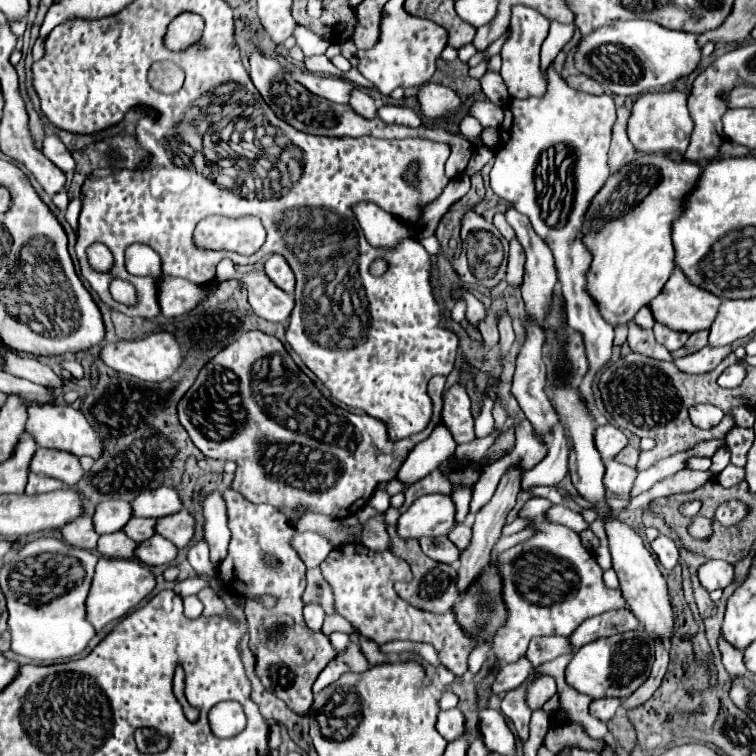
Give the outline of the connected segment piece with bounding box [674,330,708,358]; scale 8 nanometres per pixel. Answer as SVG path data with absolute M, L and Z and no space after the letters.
M700 330L700 332L690 334L688 342L686 342L680 350L676 350L674 356L676 356L676 358L688 356L688 354L692 354L692 352L698 352L698 350L704 348L704 346L708 346L708 330Z

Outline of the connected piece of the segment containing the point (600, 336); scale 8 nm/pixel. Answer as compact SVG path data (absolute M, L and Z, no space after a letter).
M551 64L547 69L548 90L544 96L530 96L524 100L510 98L502 110L504 110L504 122L500 124L500 144L494 158L494 166L490 172L490 186L492 190L506 202L510 202L518 212L530 218L536 234L550 246L556 268L558 268L558 280L562 284L562 292L566 298L566 312L568 312L568 326L584 336L586 344L586 356L590 362L590 372L582 378L578 390L586 402L588 408L594 404L594 392L592 386L596 382L596 376L602 372L604 366L612 360L612 346L614 346L614 330L610 324L606 324L594 300L586 292L586 272L590 266L590 252L582 244L582 222L584 212L594 198L594 194L604 186L606 178L610 176L608 168L608 146L610 146L610 132L616 122L616 106L614 98L610 94L586 94L570 88L560 74L557 74Z

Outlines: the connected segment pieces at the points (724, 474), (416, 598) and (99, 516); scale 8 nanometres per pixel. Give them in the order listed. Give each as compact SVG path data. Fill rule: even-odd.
M728 464L720 474L718 474L718 482L724 486L724 488L732 488L736 486L738 482L742 482L746 476L746 470L740 468L740 466L734 466L734 464Z
M388 526L388 534L390 534L390 552L394 556L400 556L404 562L408 562L412 568L412 574L414 574L414 580L410 584L402 584L402 582L396 584L396 592L400 594L400 598L404 598L414 608L420 608L420 610L426 610L432 614L450 612L452 604L460 596L460 592L456 588L456 570L448 564L442 564L442 562L436 562L436 560L424 556L418 540L402 540L396 534L394 526Z
M108 500L104 504L98 504L92 516L94 528L98 534L110 534L122 530L122 526L130 520L132 508L124 500Z

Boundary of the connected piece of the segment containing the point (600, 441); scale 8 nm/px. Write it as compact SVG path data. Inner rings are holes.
M612 424L598 426L594 440L596 440L596 448L598 448L602 460L614 458L614 456L628 444L626 434L624 434L620 428L612 426Z

